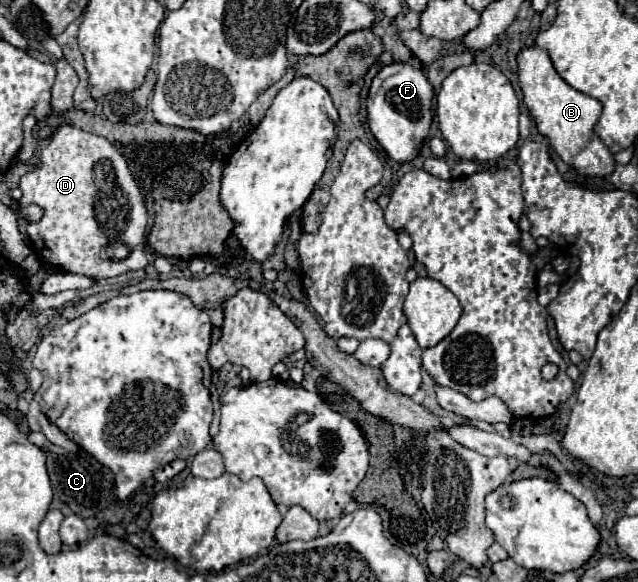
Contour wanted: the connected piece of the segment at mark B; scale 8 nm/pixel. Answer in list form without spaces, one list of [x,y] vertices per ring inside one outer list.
[[[539,46],[523,48],[517,56],[519,66],[519,86],[523,90],[523,102],[533,116],[539,134],[549,138],[553,150],[561,156],[561,160],[573,168],[577,168],[583,176],[605,178],[613,172],[613,156],[607,146],[593,132],[595,122],[601,116],[601,102],[571,88],[553,68],[553,62],[545,50]]]

